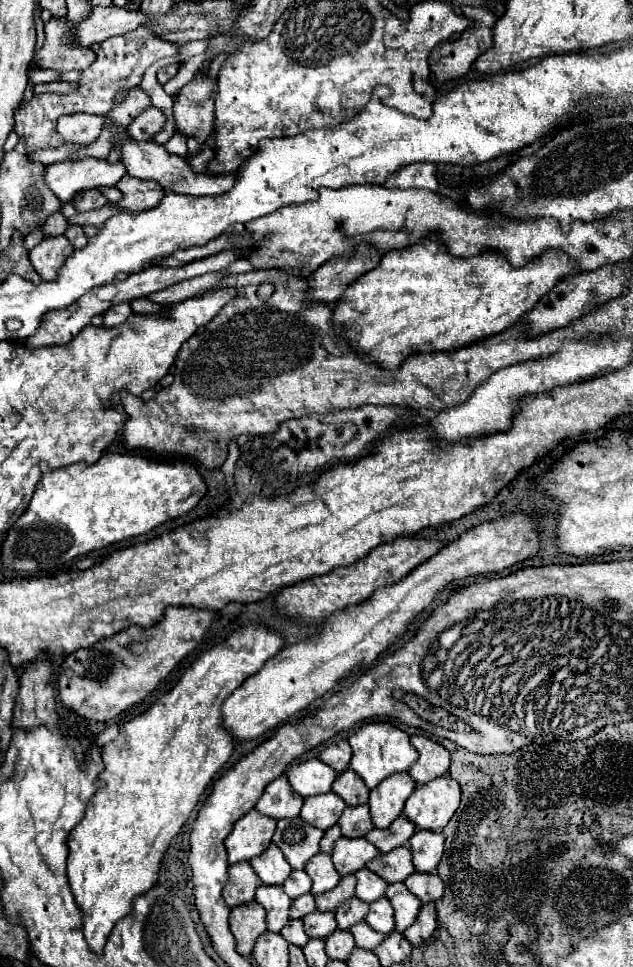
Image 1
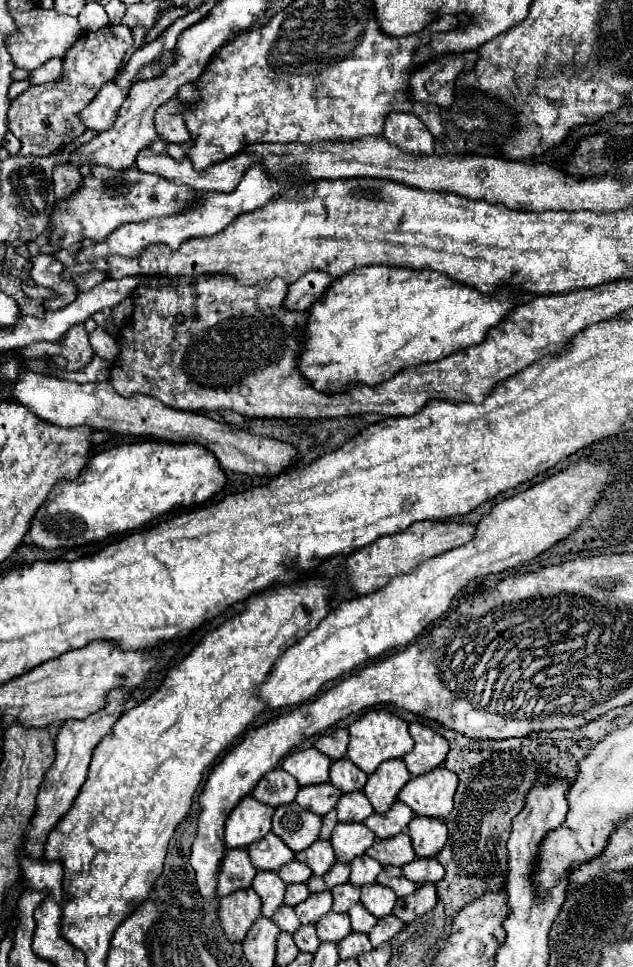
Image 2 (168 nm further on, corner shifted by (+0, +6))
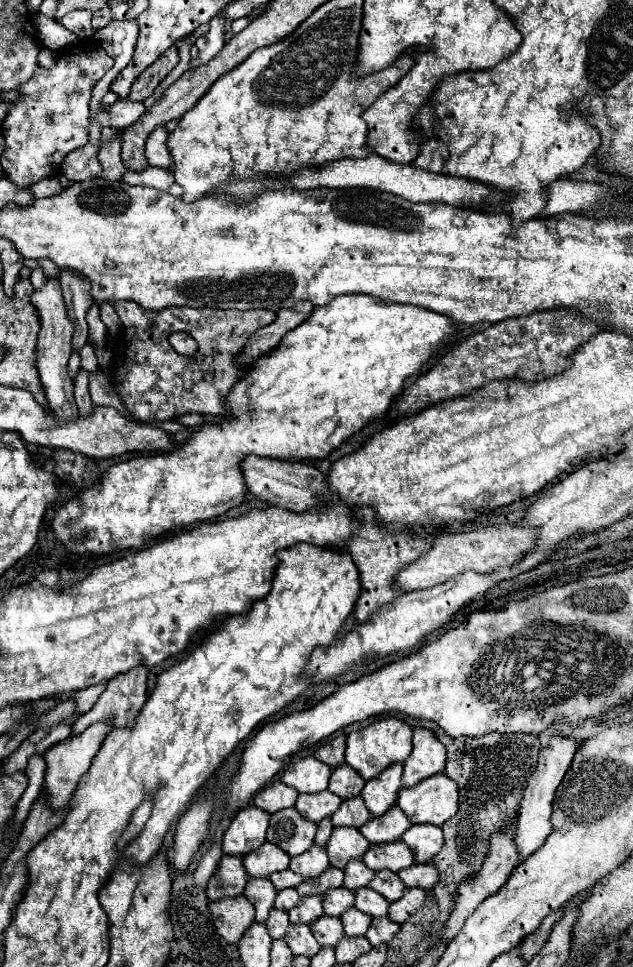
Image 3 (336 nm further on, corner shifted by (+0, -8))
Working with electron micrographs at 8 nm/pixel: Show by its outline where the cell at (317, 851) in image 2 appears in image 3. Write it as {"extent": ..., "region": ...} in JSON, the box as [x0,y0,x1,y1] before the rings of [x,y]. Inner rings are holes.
{"extent":[288,845,330,879],"region":[[[312,845],[308,851],[304,851],[304,855],[292,857],[288,869],[292,869],[298,875],[302,875],[304,879],[310,879],[310,877],[318,877],[328,867],[330,867],[330,863],[328,863],[326,849]]]}

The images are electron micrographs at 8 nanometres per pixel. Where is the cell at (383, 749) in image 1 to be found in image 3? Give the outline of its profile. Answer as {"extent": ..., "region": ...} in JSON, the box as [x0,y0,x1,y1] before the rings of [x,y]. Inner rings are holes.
{"extent":[346,717,412,781],"region":[[[386,717],[386,719],[378,719],[370,723],[368,727],[348,735],[346,763],[352,765],[368,781],[376,777],[380,771],[384,771],[388,765],[396,761],[406,761],[410,751],[412,751],[412,727],[402,719]]]}

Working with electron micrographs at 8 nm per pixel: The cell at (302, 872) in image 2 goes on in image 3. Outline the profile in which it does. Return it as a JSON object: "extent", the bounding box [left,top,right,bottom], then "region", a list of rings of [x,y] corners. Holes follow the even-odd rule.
{"extent":[270,869,304,891],"region":[[[284,869],[284,871],[280,871],[280,873],[272,873],[270,875],[270,881],[274,883],[274,887],[278,889],[278,891],[282,891],[282,889],[286,889],[286,887],[296,887],[296,885],[300,885],[300,881],[304,881],[300,875],[296,875],[294,871],[290,871],[290,869]]]}

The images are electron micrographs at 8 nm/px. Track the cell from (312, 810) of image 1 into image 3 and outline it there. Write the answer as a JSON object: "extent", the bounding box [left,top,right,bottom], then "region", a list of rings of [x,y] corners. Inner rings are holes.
{"extent":[294,789,342,823],"region":[[[326,789],[322,793],[298,795],[298,801],[296,801],[294,807],[300,811],[300,815],[304,819],[318,823],[324,817],[330,817],[332,811],[336,811],[340,807],[340,803],[342,803],[342,799],[336,793]]]}

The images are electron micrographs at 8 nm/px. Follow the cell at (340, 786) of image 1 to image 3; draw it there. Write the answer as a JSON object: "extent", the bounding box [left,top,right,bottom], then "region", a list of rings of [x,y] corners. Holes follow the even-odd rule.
{"extent":[328,763,366,799],"region":[[[344,763],[332,771],[328,789],[336,793],[340,799],[350,799],[350,797],[358,797],[364,785],[366,781],[350,765]]]}

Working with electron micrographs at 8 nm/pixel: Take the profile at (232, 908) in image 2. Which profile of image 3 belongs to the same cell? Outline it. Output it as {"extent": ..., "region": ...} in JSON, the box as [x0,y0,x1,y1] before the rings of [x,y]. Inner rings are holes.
{"extent":[208,895,254,943],"region":[[[244,895],[210,901],[208,907],[218,935],[228,943],[238,943],[244,931],[254,923],[254,907]]]}

